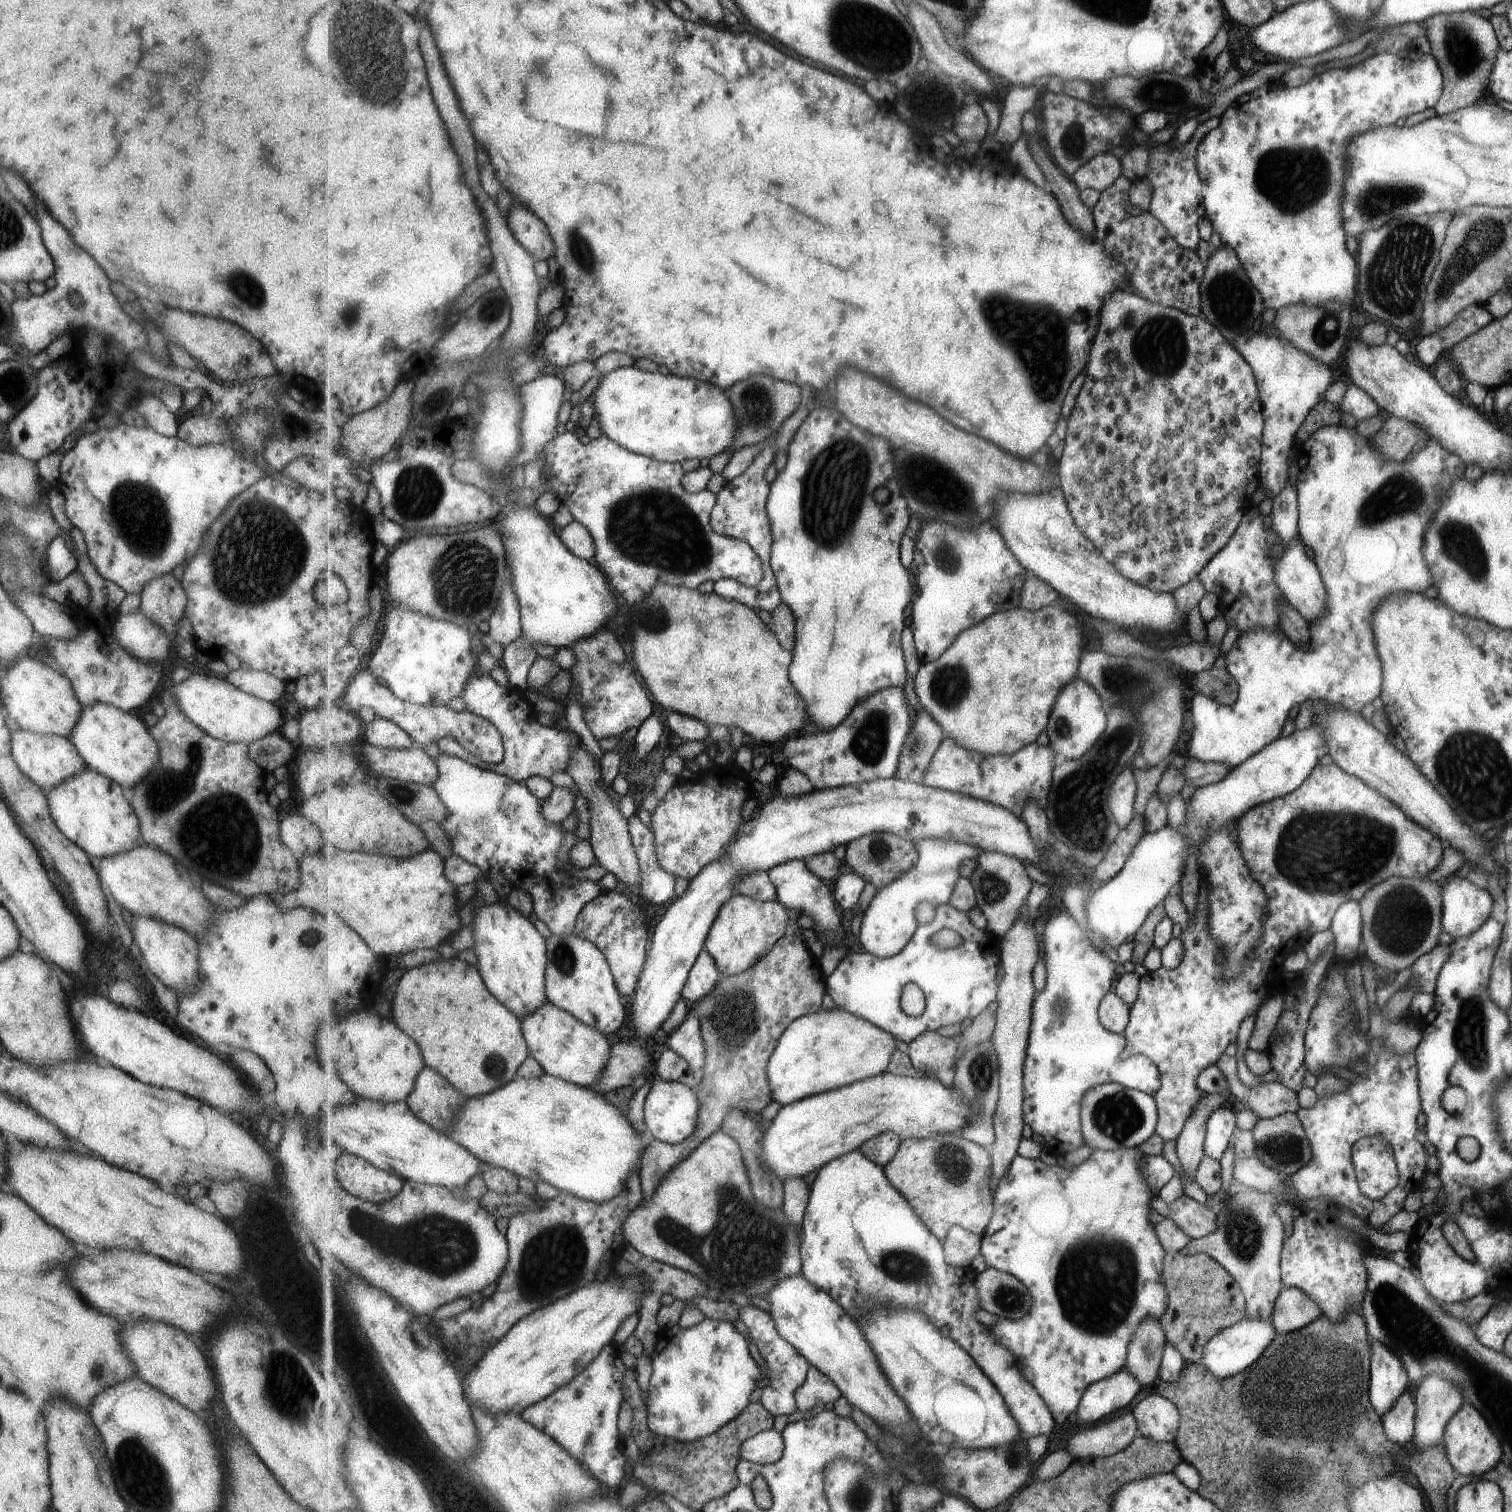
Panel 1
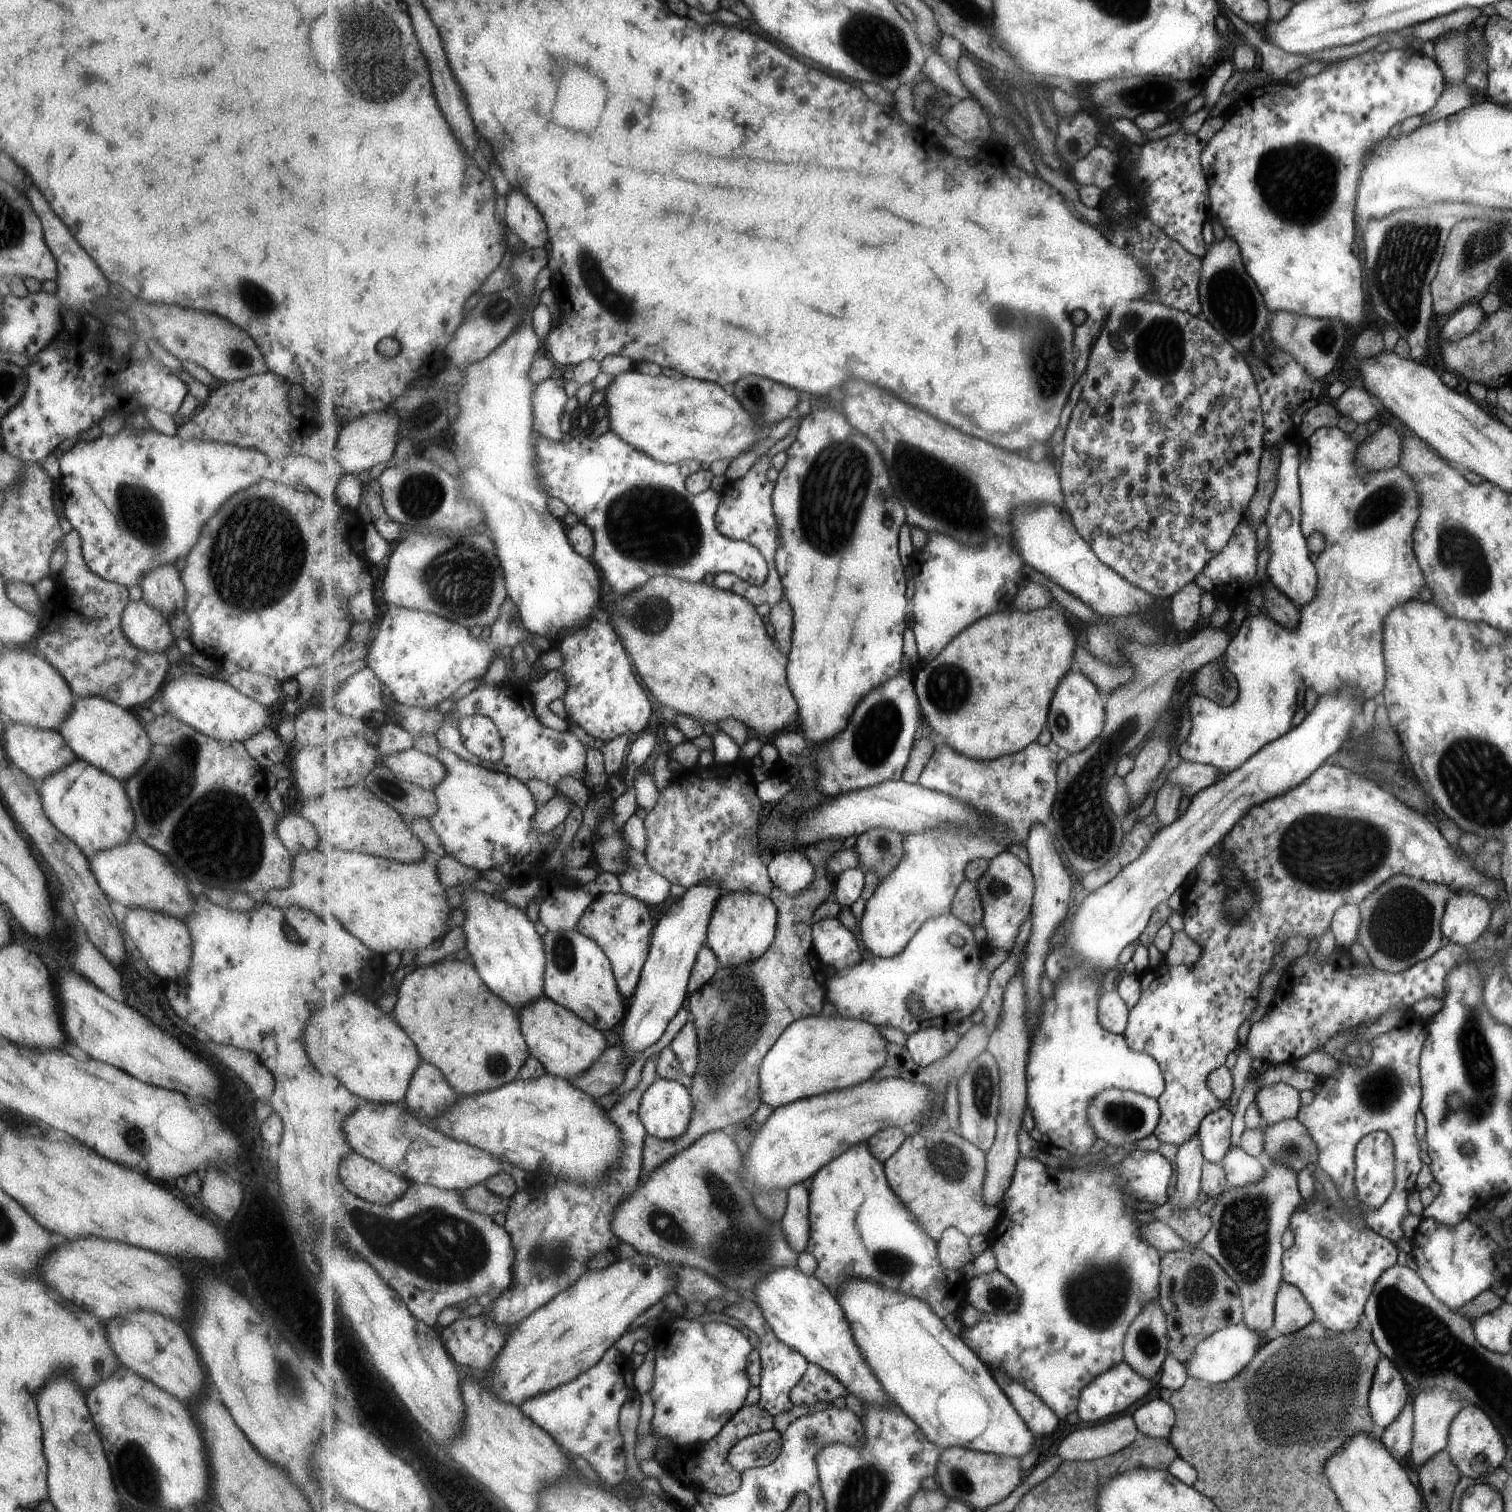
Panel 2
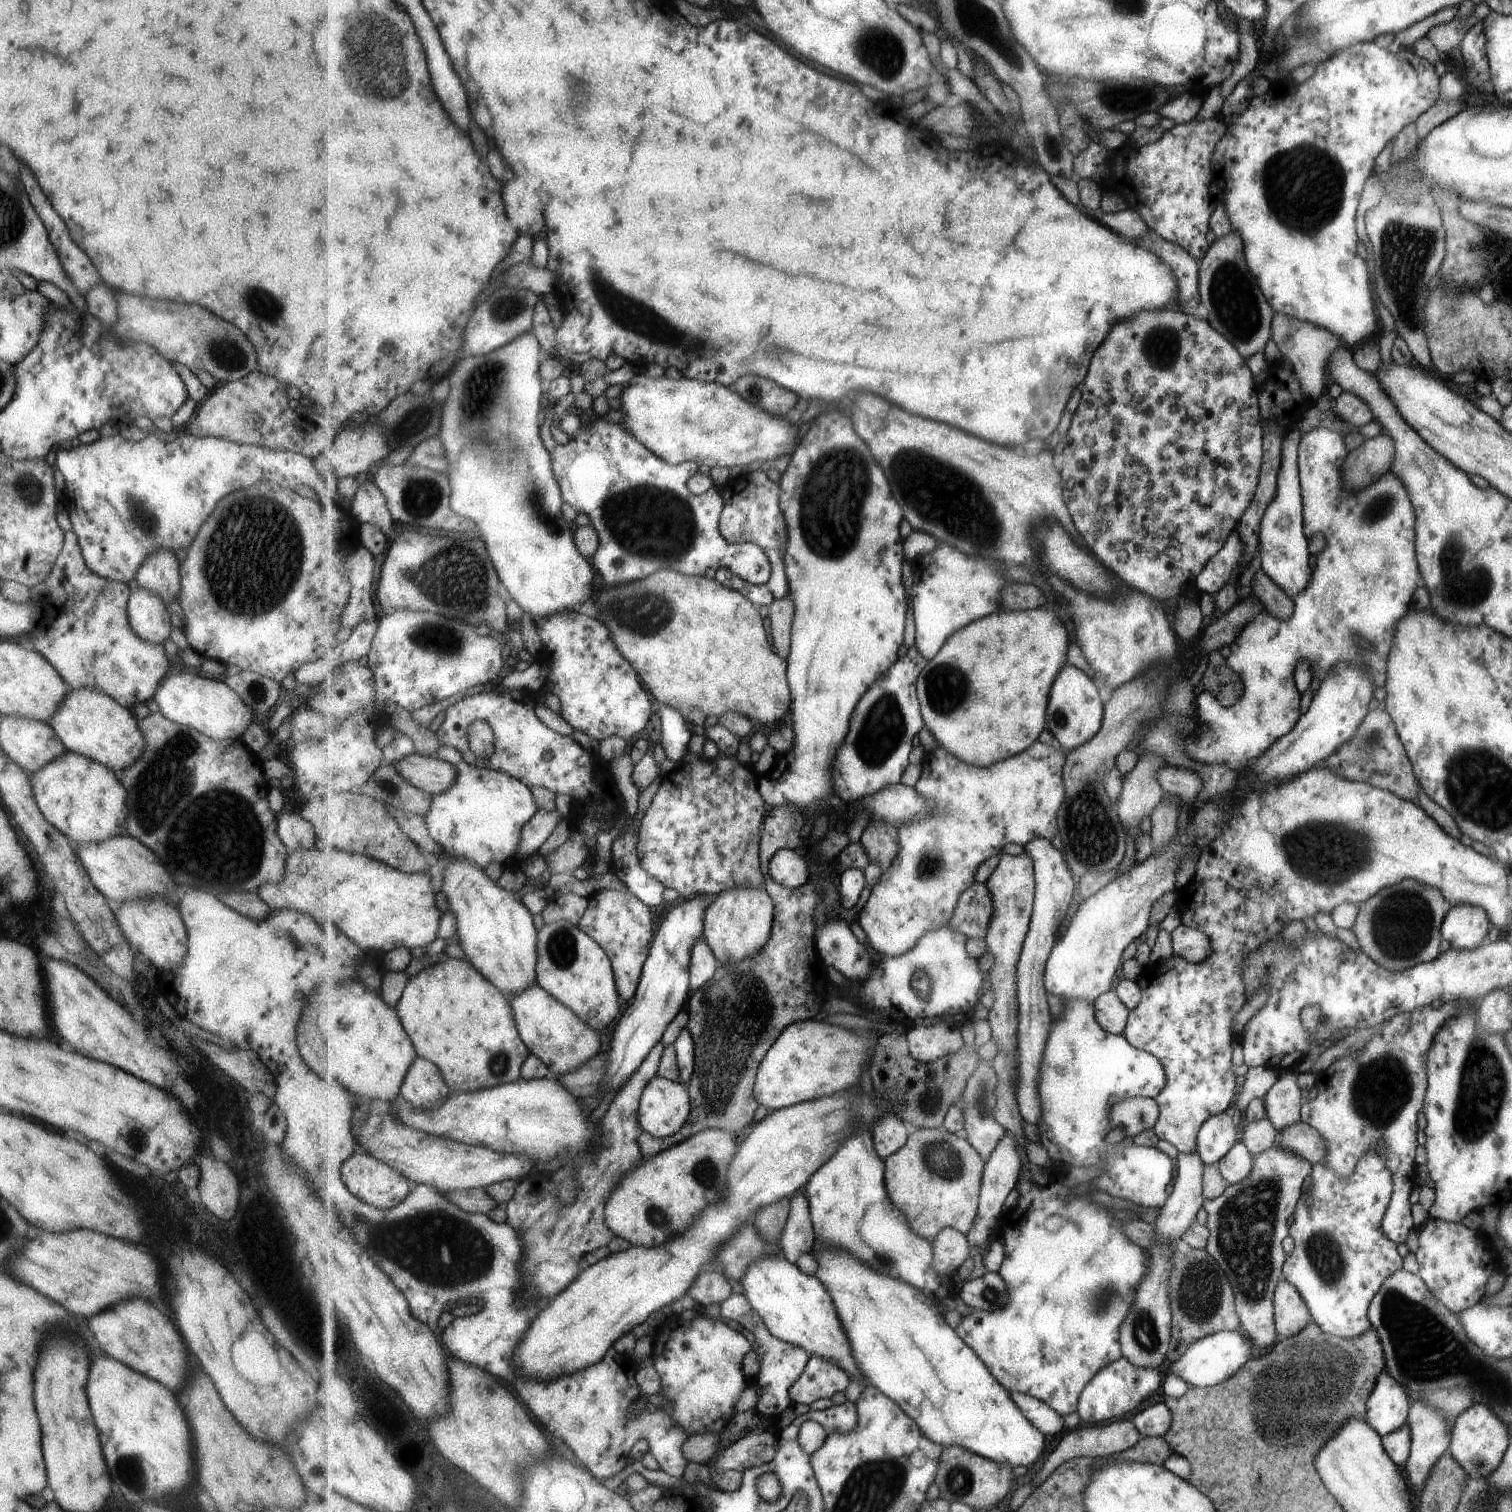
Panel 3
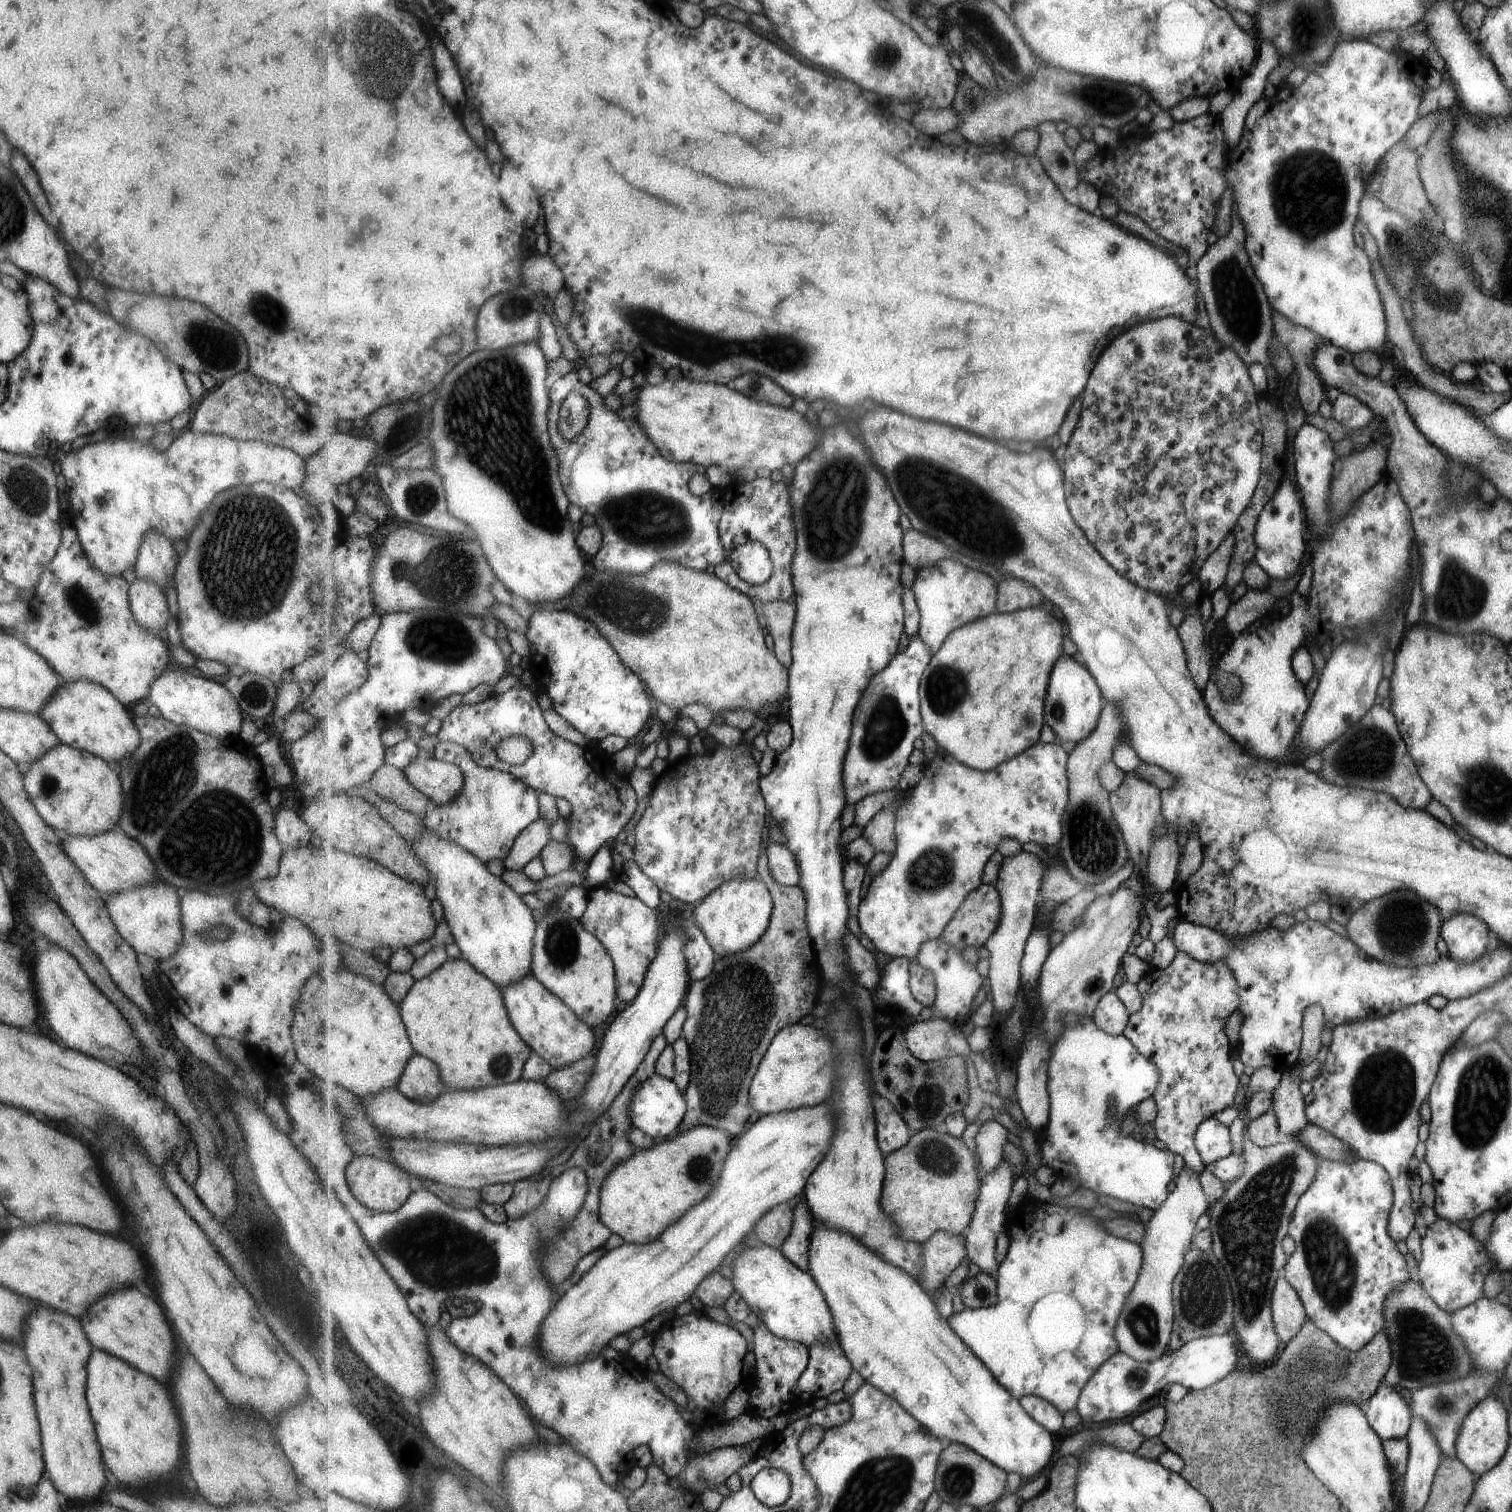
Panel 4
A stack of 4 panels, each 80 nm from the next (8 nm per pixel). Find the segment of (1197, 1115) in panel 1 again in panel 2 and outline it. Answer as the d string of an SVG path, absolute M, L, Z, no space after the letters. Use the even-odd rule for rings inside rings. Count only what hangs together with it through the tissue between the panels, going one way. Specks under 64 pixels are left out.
M1197 1132L1188 1141L1178 1147L1175 1158L1175 1193L1169 1198L1176 1204L1176 1209L1195 1204L1200 1190L1199 1172L1202 1172L1204 1162L1202 1148Z

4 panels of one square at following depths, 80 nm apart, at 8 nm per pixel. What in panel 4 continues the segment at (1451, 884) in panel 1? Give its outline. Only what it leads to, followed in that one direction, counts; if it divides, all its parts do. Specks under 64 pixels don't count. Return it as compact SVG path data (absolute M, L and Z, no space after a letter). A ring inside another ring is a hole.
M1453 914L1440 927L1440 940L1445 944L1444 954L1455 962L1475 962L1485 954L1489 928L1477 914Z

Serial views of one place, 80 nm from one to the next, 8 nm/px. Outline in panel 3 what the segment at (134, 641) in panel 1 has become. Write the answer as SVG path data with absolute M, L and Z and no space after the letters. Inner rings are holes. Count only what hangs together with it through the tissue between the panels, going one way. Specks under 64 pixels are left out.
M138 587L130 594L126 608L131 632L143 638L143 642L163 645L171 630L166 607L159 596Z

